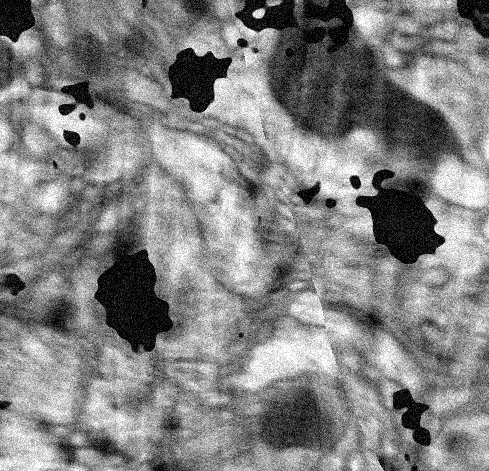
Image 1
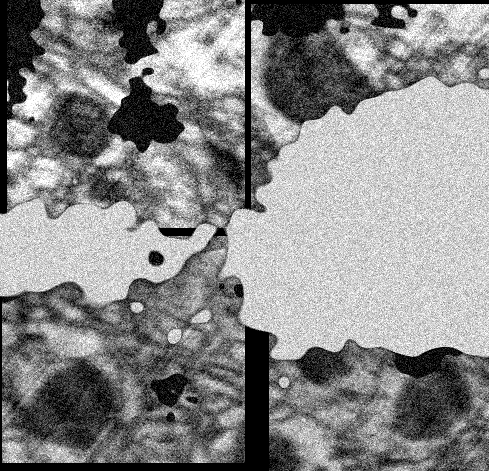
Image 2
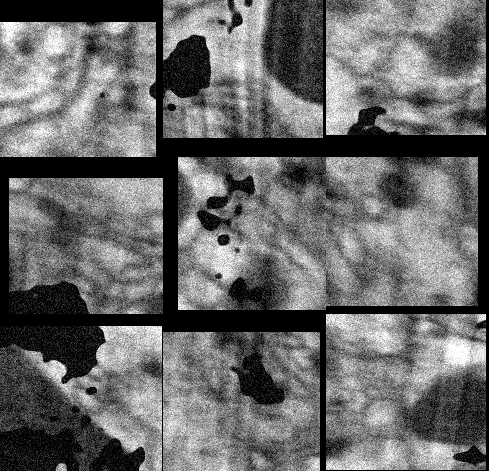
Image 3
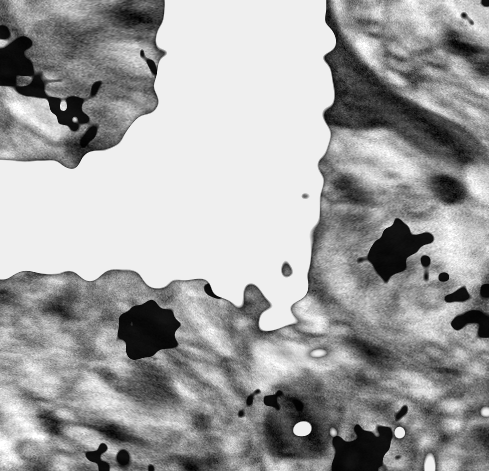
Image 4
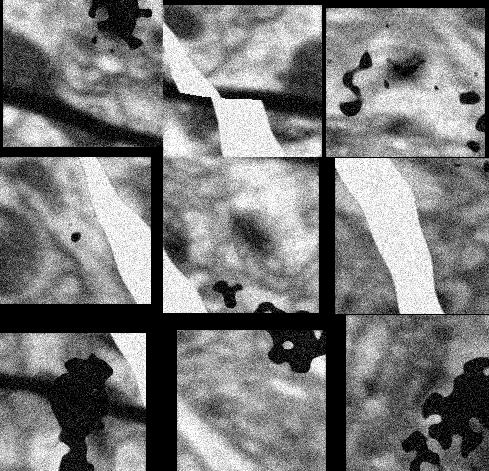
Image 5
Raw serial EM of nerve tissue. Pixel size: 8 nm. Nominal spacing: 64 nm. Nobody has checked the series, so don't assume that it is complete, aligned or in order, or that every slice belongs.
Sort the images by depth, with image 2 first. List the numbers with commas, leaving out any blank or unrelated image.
2, 3, 4, 1, 5

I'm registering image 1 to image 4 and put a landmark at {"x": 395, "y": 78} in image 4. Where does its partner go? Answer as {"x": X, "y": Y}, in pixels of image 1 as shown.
{"x": 394, "y": 57}

